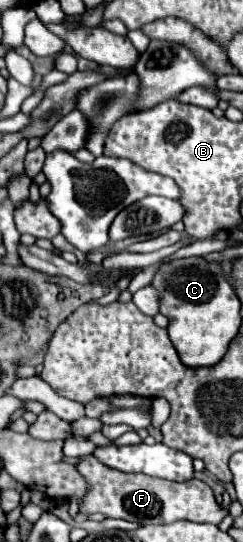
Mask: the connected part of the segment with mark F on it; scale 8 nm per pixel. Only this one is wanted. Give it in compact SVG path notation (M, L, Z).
M93 455L83 457L77 469L81 469L81 475L85 475L87 483L91 485L91 491L81 505L81 513L85 515L103 513L105 517L125 519L139 525L145 525L145 523L161 525L161 523L173 523L179 519L217 525L227 515L227 511L217 505L211 487L199 479L191 479L189 483L173 483L165 479L153 479L147 475L113 471L111 467L105 467L101 461L97 461Z

